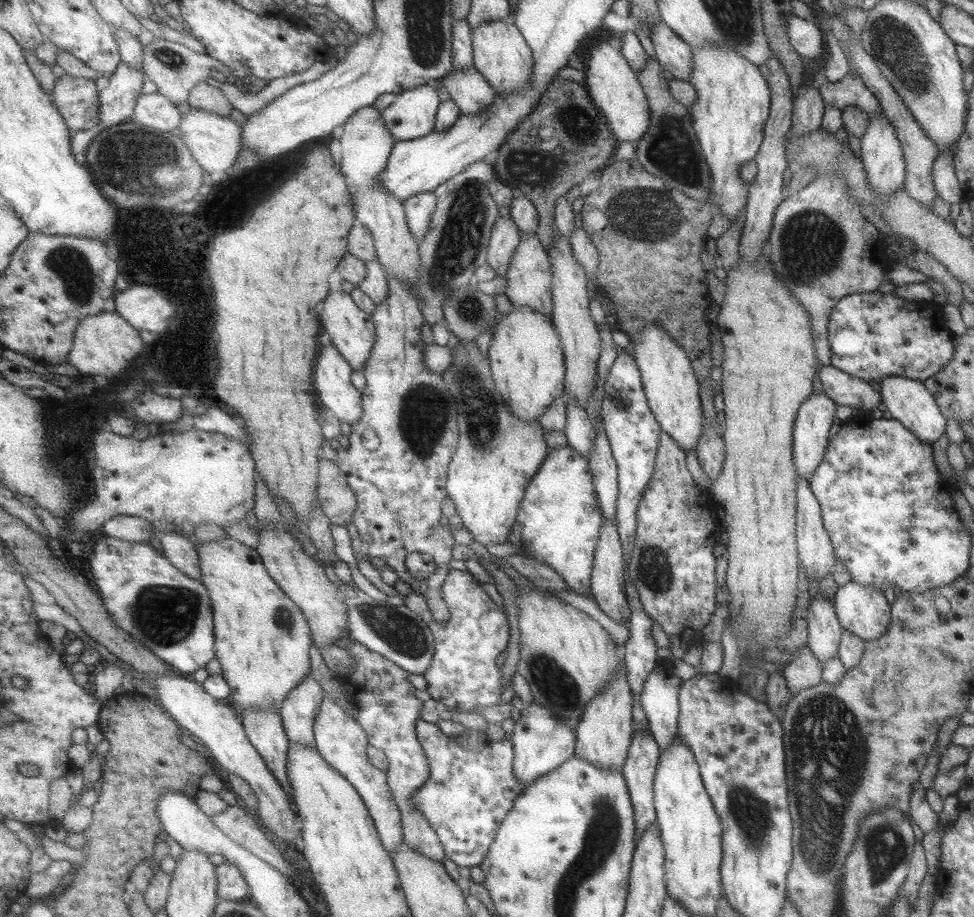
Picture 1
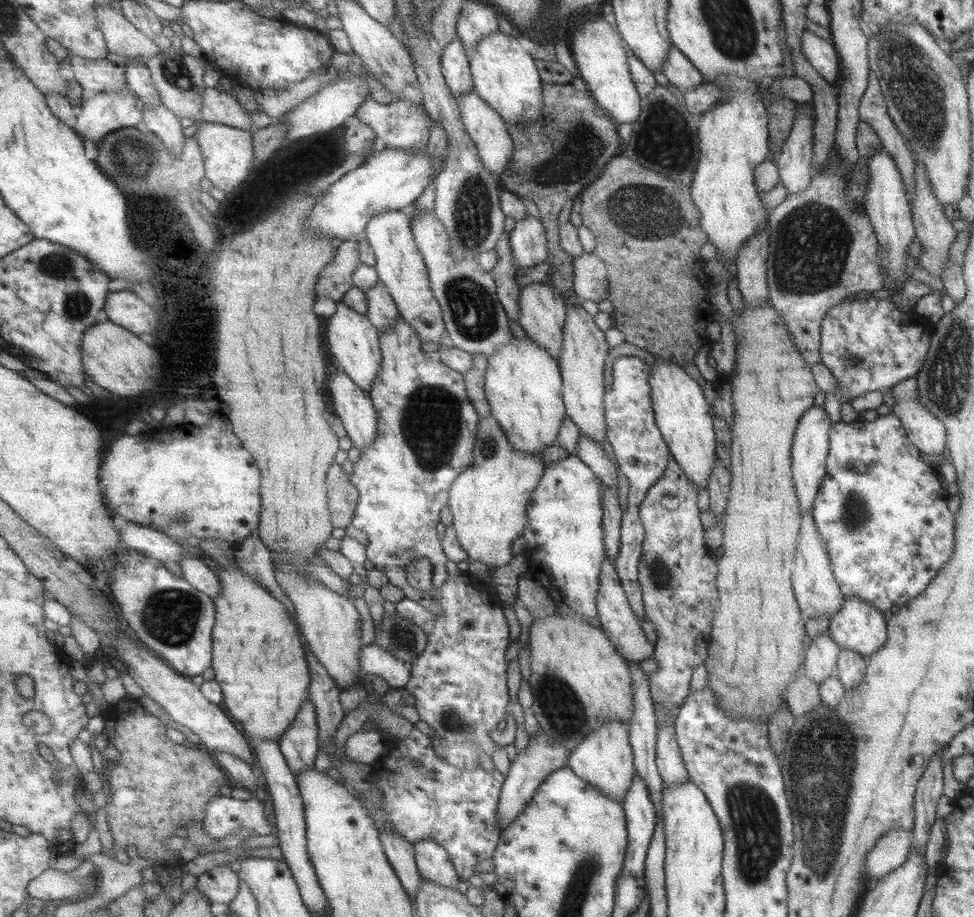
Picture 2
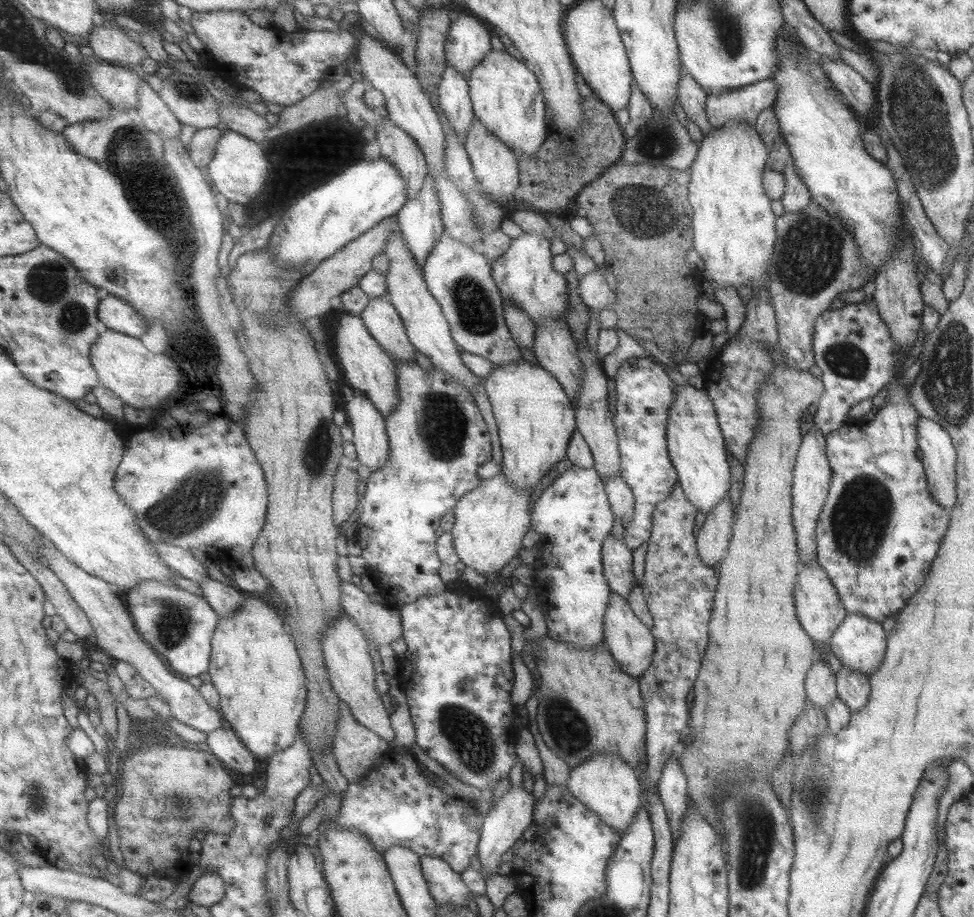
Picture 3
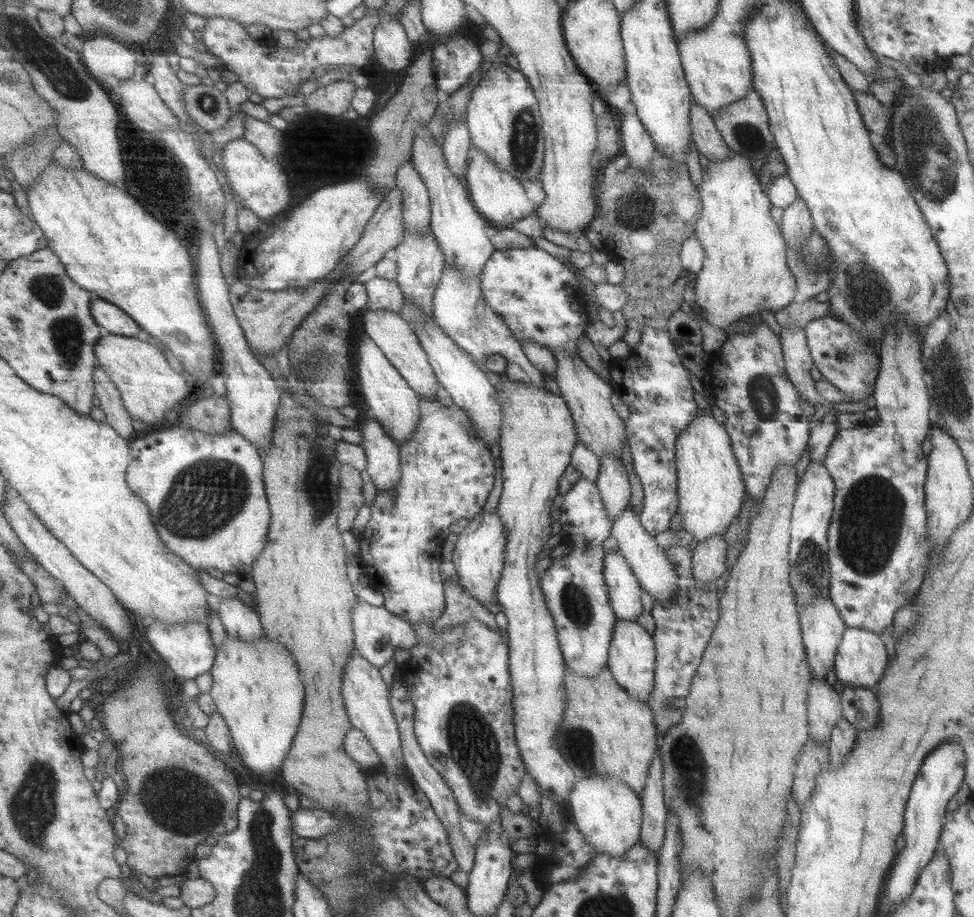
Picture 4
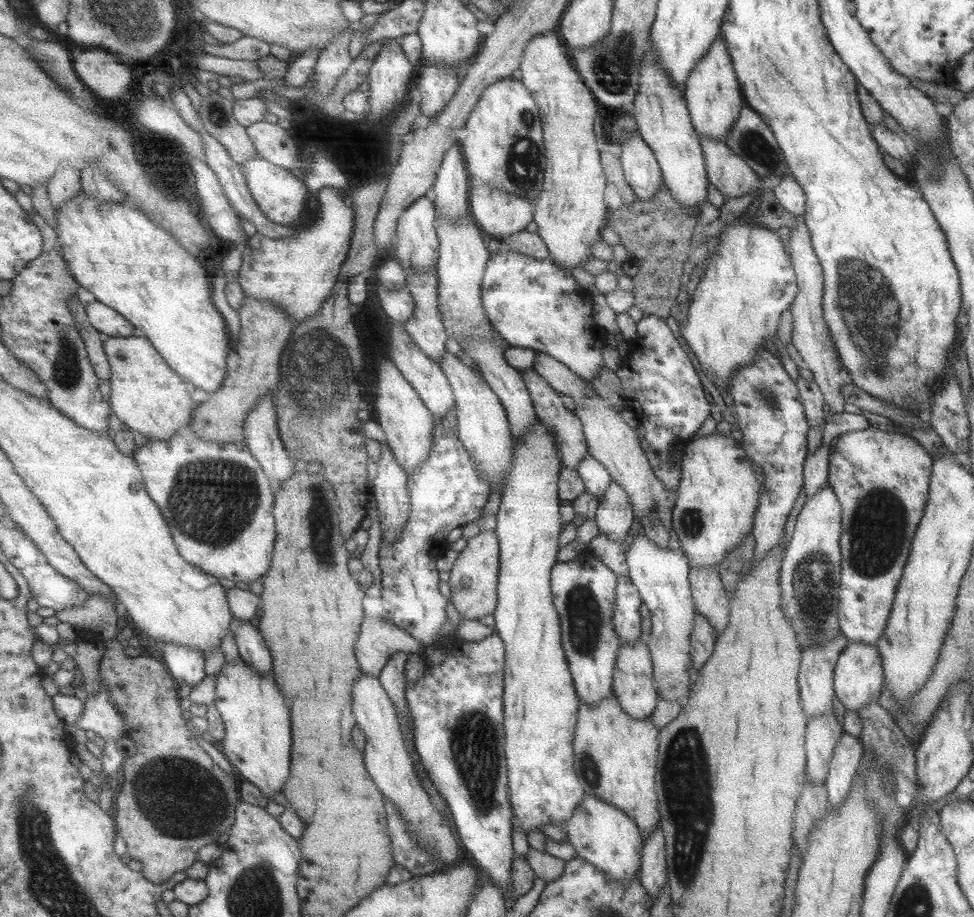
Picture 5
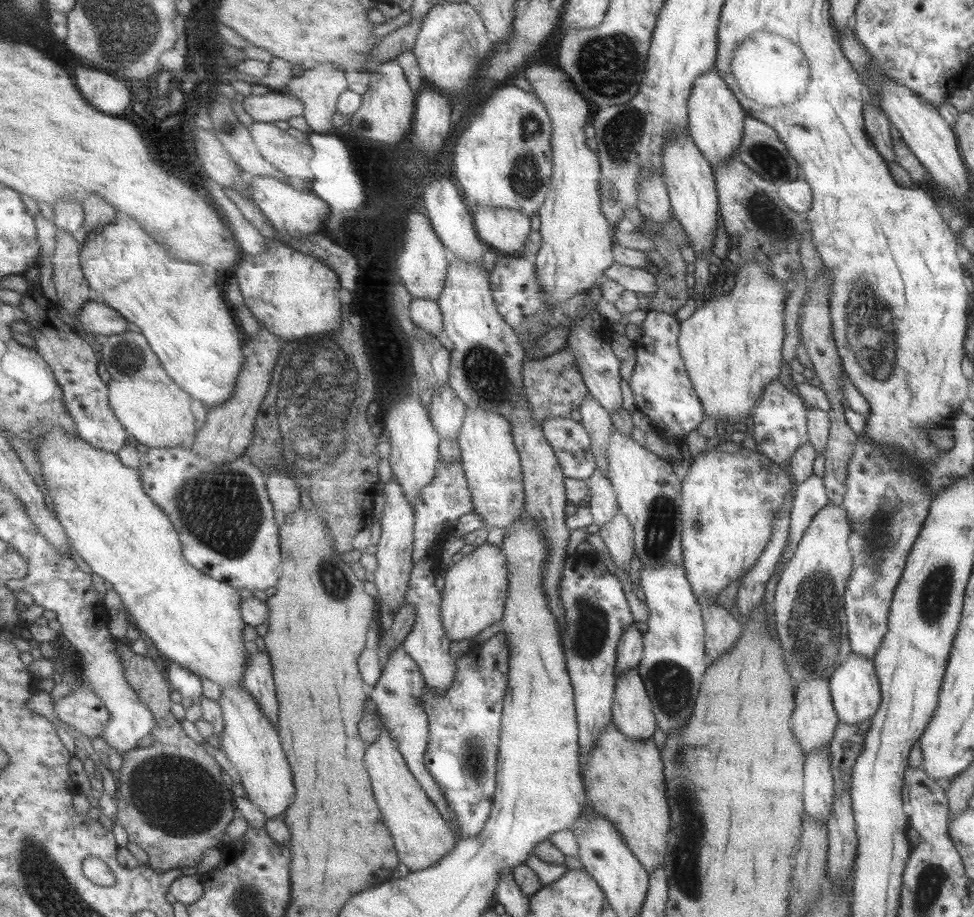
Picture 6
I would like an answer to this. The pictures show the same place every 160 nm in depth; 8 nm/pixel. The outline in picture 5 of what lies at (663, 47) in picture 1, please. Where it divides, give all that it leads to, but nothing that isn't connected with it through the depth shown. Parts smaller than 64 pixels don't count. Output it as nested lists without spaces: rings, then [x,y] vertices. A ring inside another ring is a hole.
[[[699,136],[708,182],[721,193],[724,200],[753,195],[761,189],[762,181],[747,163],[724,142]]]

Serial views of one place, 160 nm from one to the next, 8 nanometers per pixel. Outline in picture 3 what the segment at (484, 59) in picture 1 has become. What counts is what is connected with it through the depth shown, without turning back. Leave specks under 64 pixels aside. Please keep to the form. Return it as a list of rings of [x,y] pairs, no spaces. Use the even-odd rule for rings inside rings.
[[[504,48],[500,51],[491,49],[485,60],[469,74],[469,83],[476,118],[495,138],[514,152],[527,156],[538,152],[543,145],[547,126],[541,86],[534,71],[509,56]]]

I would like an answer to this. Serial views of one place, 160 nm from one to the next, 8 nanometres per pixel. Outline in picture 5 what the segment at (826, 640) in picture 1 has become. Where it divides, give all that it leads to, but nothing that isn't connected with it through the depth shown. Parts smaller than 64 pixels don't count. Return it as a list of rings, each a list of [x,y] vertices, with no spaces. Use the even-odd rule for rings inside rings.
[[[834,714],[814,716],[806,723],[804,751],[806,754],[806,782],[820,784],[829,772],[829,761],[833,749],[842,735]]]

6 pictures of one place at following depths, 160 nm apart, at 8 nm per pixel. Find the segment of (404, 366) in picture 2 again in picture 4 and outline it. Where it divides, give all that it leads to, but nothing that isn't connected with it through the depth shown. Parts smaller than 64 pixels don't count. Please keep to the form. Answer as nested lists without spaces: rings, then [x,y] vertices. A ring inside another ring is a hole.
[[[422,401],[423,420],[417,427],[417,433],[400,447],[402,481],[398,488],[377,492],[371,506],[371,521],[358,540],[362,564],[368,570],[368,583],[383,593],[385,607],[412,624],[420,620],[434,622],[445,612],[445,584],[439,553],[441,546],[457,520],[474,518],[482,512],[491,496],[491,490],[495,488],[495,462],[491,456],[491,446],[477,437],[477,431],[467,412],[455,404],[445,407],[441,402]]]

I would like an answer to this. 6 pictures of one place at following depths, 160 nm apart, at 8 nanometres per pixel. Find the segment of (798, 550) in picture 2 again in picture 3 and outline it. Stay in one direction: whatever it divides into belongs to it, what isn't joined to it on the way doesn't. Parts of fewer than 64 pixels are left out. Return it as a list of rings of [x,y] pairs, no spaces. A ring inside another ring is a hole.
[[[816,558],[806,562],[796,574],[794,603],[796,617],[800,622],[801,628],[815,644],[819,644],[816,642],[829,644],[833,631],[839,626],[839,623],[845,618],[847,613],[840,603],[835,587],[818,565]]]

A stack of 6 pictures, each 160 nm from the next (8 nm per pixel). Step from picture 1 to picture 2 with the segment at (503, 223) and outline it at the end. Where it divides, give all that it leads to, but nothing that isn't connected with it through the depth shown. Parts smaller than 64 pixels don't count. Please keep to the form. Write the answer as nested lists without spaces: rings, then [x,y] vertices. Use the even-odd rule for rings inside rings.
[[[507,232],[502,233],[494,249],[498,254],[497,264],[492,270],[495,275],[496,295],[508,320],[517,321],[521,287],[516,283],[516,268],[510,253]]]

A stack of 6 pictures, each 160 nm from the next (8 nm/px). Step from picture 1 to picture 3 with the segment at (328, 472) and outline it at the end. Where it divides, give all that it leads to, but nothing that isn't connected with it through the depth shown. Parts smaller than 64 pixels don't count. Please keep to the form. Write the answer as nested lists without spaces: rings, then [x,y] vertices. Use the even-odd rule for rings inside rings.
[[[346,464],[340,466],[334,490],[334,519],[335,524],[343,524],[349,516],[358,510],[359,500],[359,472],[351,470]]]

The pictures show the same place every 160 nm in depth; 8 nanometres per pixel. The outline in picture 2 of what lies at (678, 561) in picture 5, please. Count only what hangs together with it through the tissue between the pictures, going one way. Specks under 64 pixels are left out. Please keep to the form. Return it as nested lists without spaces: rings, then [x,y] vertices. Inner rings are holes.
[[[579,434],[575,456],[593,472],[603,486],[617,489],[616,468],[605,455],[601,444]]]

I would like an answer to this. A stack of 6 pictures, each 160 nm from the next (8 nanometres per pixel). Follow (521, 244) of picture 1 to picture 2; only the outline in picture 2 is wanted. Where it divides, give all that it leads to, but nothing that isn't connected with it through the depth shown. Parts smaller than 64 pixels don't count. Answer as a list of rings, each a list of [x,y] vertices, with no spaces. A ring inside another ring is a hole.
[[[533,282],[521,287],[519,293],[518,320],[519,326],[531,342],[544,348],[555,362],[559,362],[562,351],[563,323],[566,319],[566,304],[550,282]]]

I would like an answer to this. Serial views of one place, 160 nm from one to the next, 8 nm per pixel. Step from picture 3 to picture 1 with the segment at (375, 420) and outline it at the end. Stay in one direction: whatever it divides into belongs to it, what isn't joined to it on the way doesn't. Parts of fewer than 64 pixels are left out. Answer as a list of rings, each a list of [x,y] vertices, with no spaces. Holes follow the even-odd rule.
[[[333,342],[331,344],[331,347],[323,347],[316,366],[315,386],[319,392],[321,407],[331,410],[341,423],[357,425],[363,419],[363,394],[351,382],[351,374],[354,370],[351,363]]]

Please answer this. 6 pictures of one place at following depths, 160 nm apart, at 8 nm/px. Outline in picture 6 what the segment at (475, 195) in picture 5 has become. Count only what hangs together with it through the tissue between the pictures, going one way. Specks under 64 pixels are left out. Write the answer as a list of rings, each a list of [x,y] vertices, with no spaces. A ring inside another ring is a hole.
[[[510,208],[473,209],[479,236],[497,255],[517,256],[522,254],[524,244],[531,232],[529,219]]]

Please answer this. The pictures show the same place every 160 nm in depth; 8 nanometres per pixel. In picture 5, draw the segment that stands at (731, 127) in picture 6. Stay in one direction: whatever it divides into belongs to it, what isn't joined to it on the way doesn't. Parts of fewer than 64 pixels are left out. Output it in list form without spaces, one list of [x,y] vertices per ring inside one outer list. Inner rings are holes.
[[[718,33],[705,57],[691,69],[689,76],[686,78],[684,93],[682,94],[691,124],[698,138],[704,136],[719,142],[726,140],[742,105],[745,104],[744,96],[738,84],[739,82],[735,80],[731,68],[731,61],[729,61],[725,43],[723,43],[723,39],[720,38],[720,33]]]

